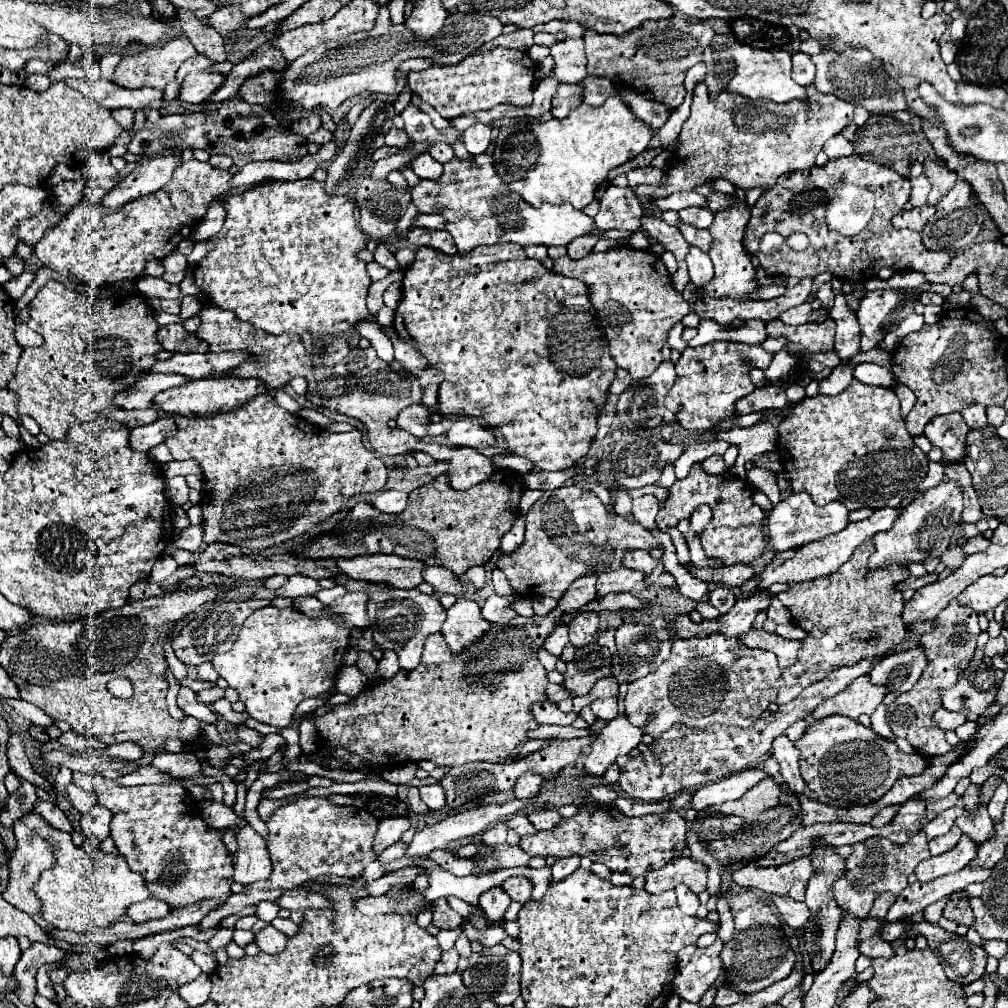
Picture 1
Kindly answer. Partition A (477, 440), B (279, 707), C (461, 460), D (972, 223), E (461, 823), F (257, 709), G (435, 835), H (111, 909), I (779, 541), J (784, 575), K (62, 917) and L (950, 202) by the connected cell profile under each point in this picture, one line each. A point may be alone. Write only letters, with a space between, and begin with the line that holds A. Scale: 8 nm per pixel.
A
B F
C
D L
E G
H K
I
J

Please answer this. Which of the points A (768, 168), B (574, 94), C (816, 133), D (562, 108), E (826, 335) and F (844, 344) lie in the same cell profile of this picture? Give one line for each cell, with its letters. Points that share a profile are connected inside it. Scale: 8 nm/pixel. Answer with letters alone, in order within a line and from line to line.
A C
B D
E
F

